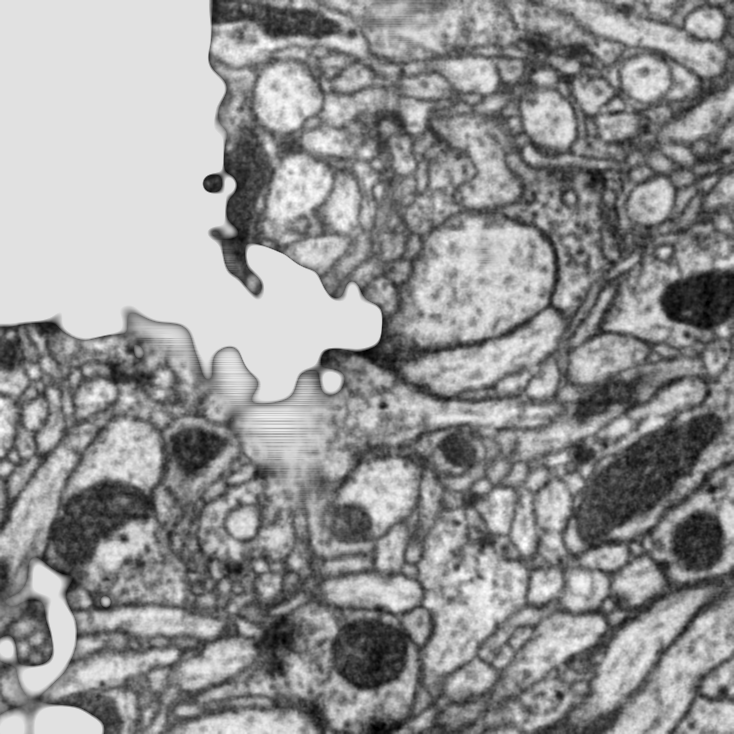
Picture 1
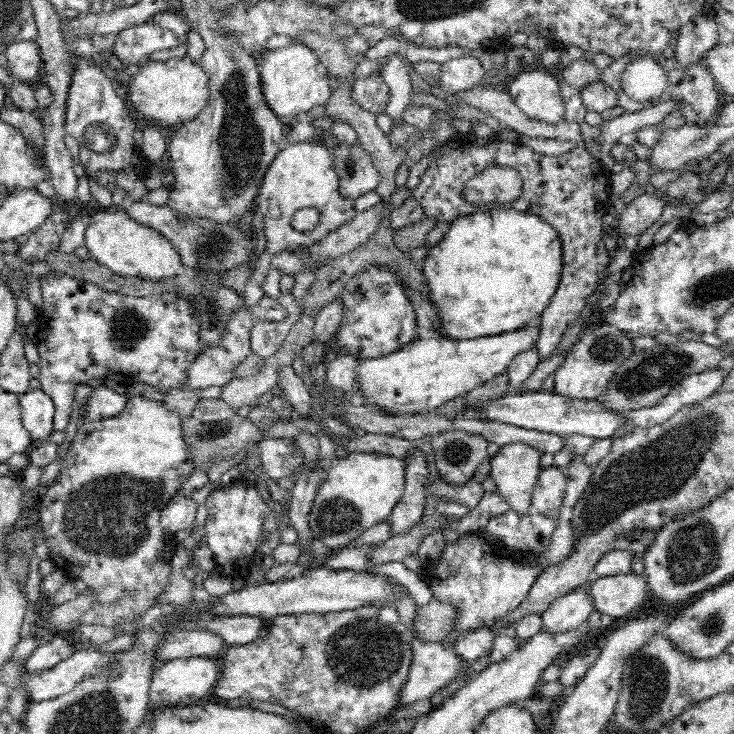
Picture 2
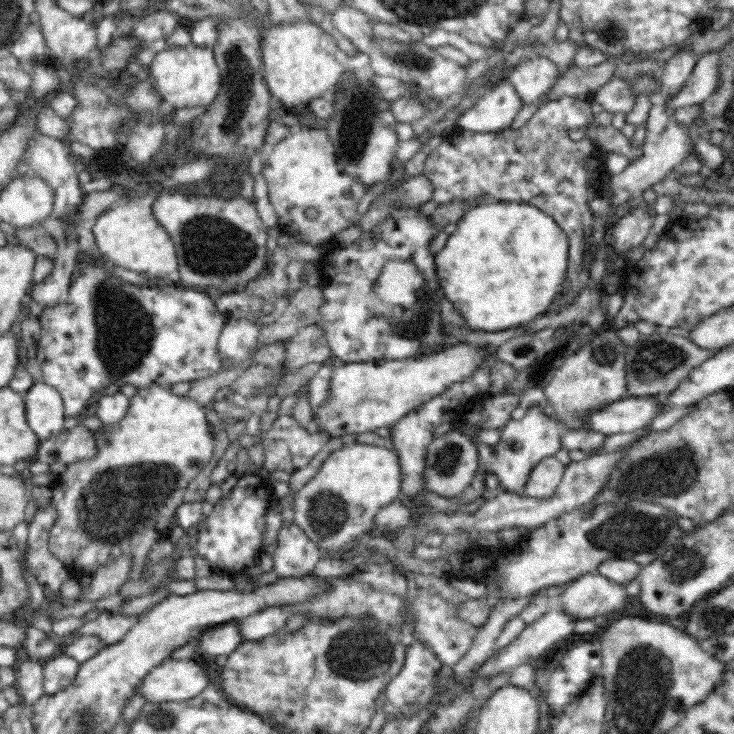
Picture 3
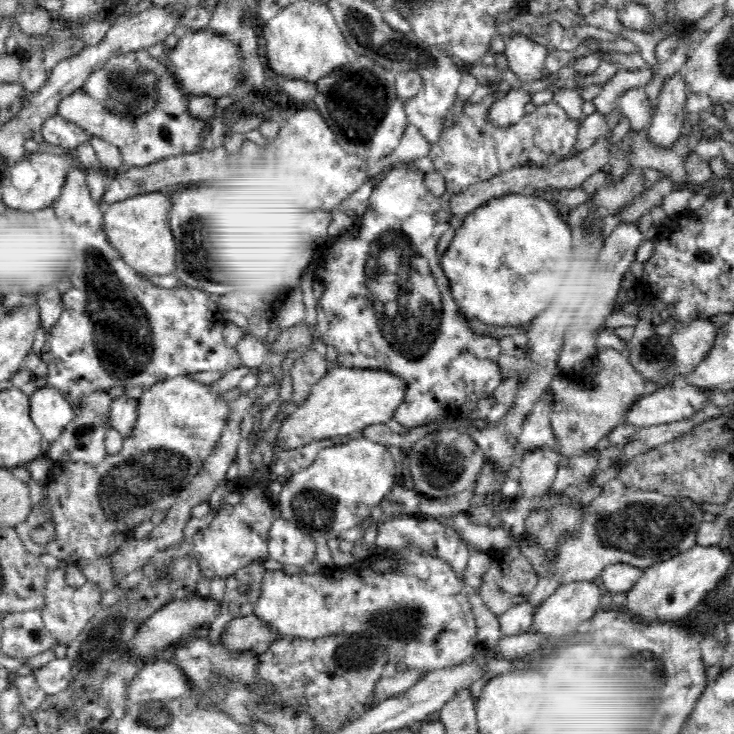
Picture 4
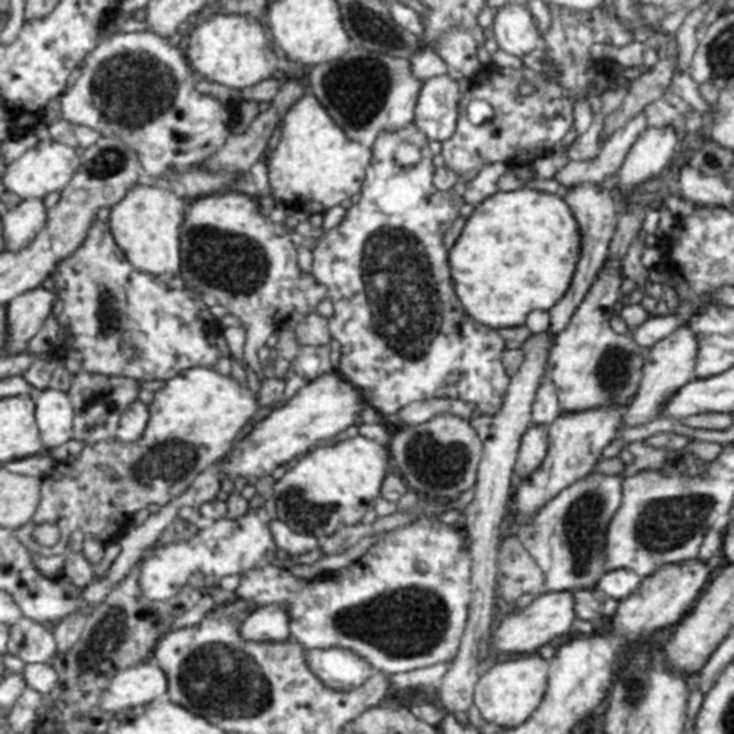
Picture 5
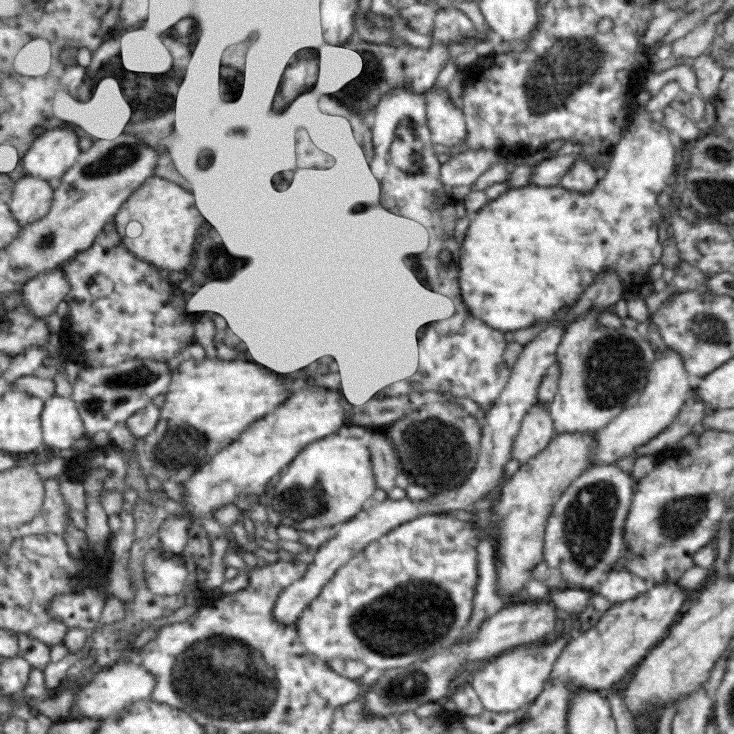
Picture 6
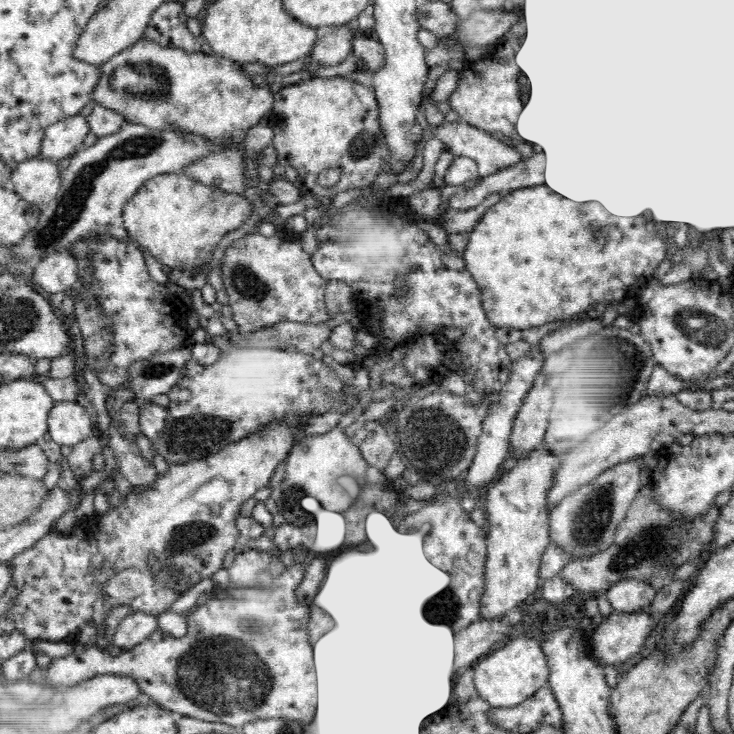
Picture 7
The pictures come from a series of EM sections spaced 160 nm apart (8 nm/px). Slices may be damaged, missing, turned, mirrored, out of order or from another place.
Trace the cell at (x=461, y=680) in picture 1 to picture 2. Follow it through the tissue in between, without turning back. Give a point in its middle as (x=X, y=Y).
(x=433, y=669)

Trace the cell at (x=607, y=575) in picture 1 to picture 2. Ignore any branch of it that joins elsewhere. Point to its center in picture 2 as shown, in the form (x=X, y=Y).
(x=574, y=611)

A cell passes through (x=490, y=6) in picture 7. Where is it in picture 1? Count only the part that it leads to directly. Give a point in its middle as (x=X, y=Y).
(x=551, y=123)

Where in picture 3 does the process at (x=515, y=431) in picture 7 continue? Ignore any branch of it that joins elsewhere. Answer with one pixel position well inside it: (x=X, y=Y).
(x=547, y=476)

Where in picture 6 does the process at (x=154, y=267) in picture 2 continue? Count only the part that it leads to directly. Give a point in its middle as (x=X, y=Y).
(x=158, y=224)

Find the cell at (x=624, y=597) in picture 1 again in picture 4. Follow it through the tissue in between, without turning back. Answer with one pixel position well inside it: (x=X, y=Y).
(x=561, y=615)

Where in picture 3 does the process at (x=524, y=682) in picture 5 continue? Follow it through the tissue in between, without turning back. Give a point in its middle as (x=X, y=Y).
(x=508, y=722)

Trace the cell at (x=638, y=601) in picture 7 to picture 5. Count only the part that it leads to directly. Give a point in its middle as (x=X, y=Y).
(x=621, y=583)

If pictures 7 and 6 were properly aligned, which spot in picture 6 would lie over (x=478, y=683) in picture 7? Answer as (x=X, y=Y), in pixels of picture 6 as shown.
(x=478, y=683)

